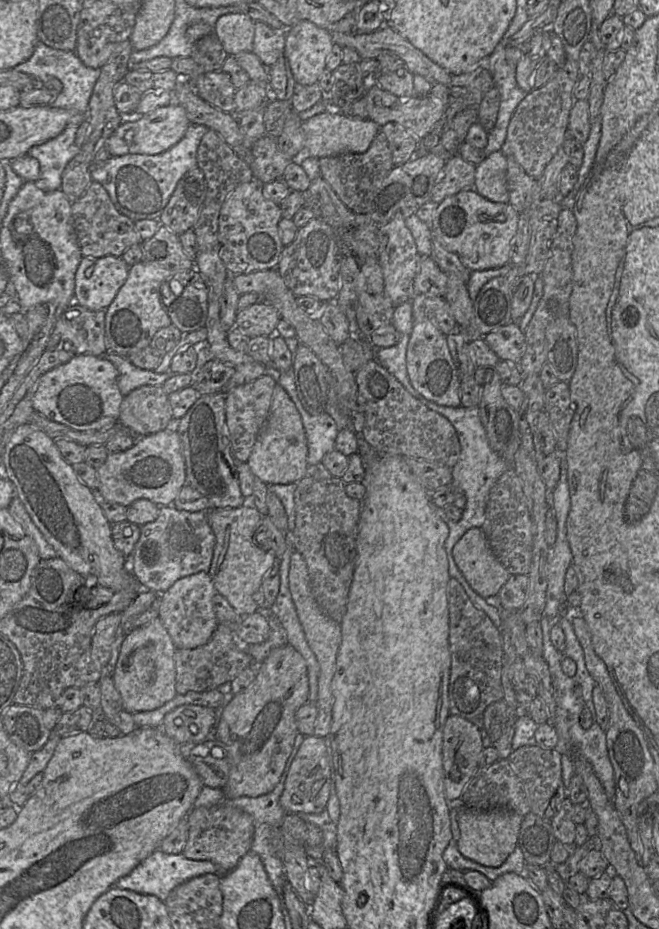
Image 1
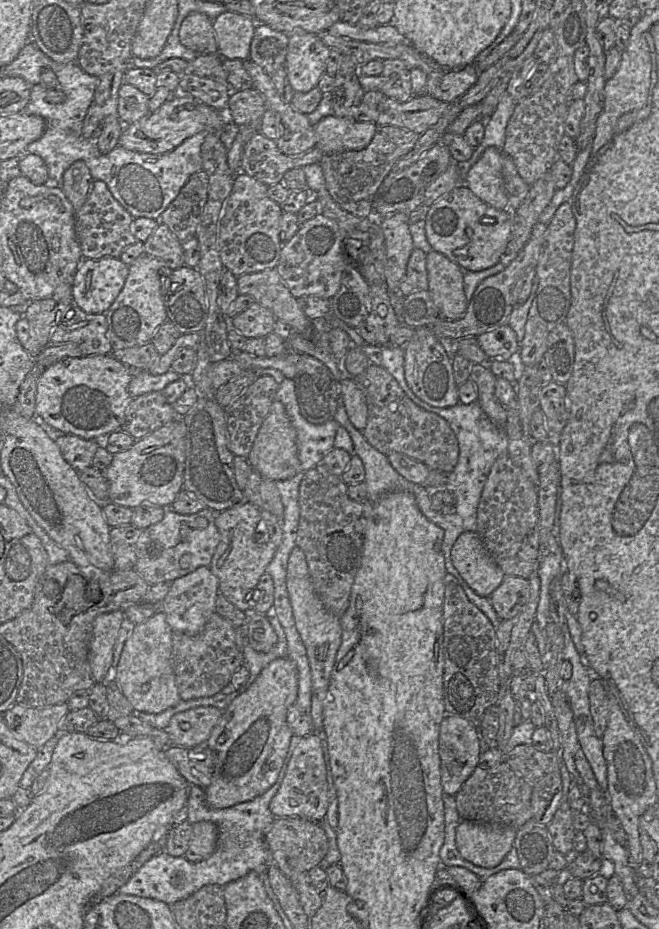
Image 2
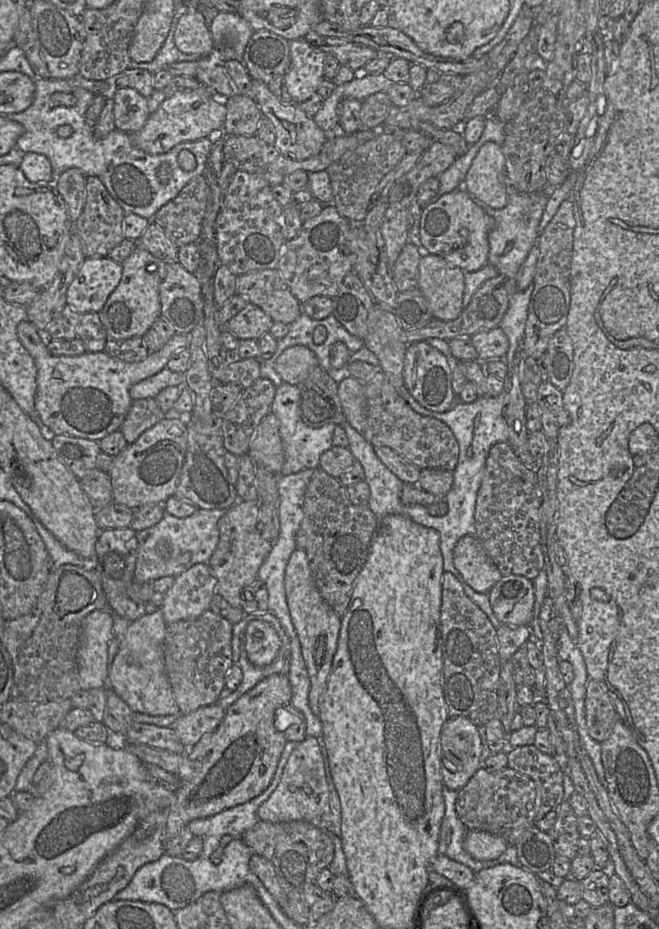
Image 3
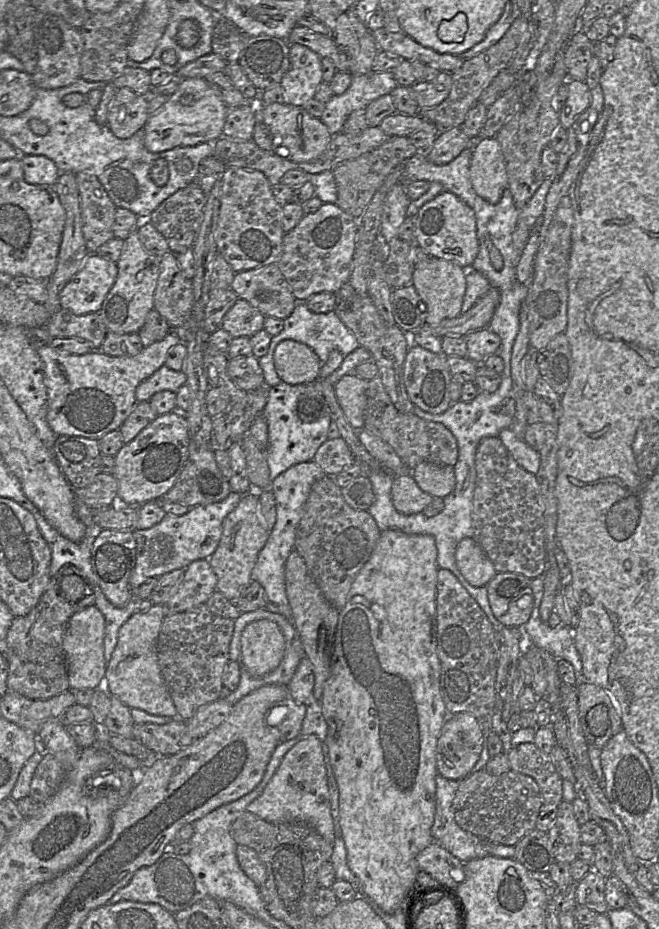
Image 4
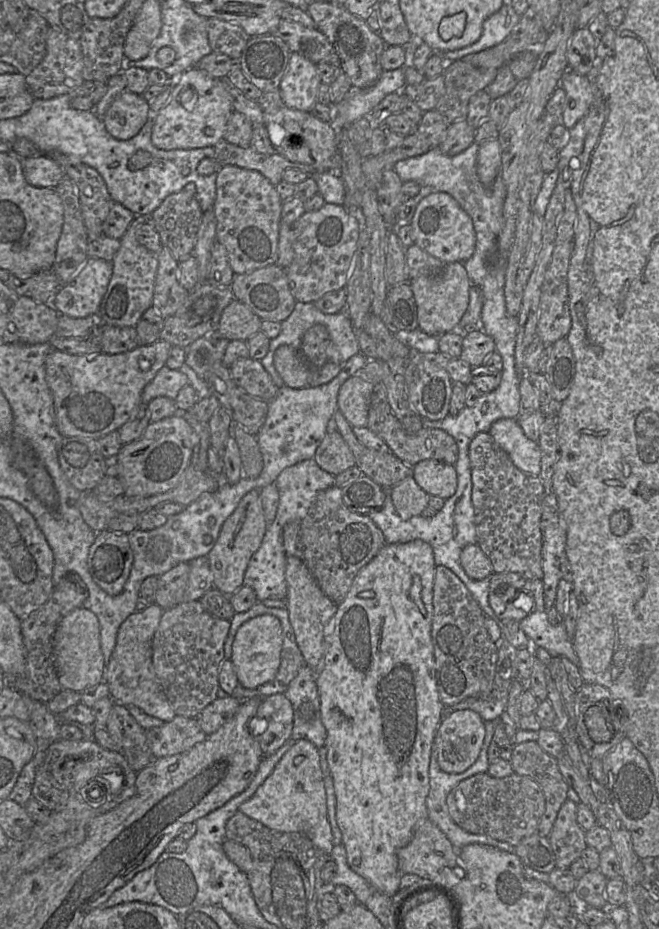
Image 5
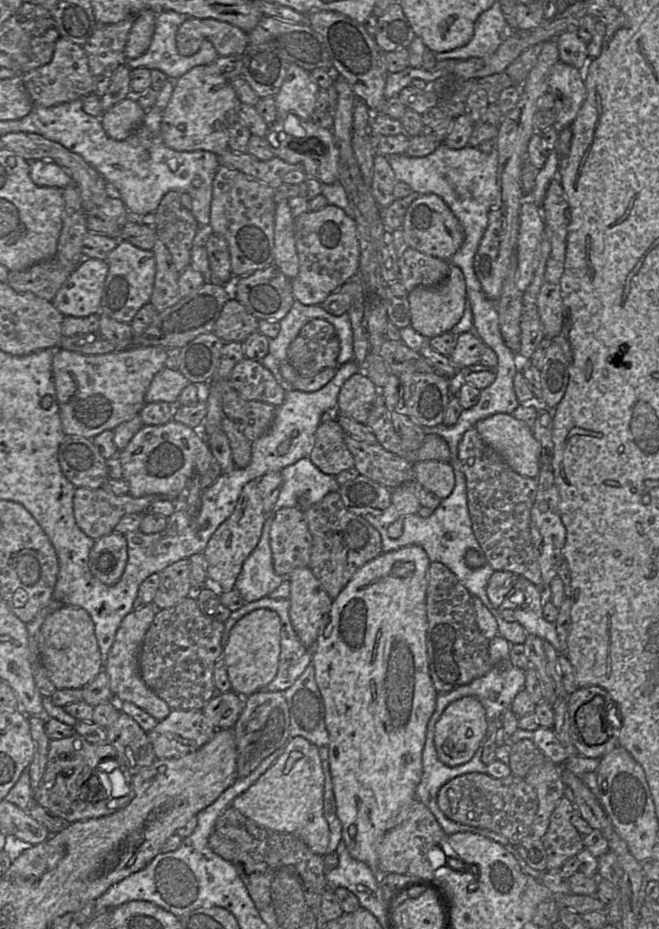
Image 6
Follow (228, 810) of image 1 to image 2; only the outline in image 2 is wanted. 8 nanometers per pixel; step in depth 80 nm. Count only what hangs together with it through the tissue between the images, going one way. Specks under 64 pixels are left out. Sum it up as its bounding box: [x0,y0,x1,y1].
[183,821,217,862]

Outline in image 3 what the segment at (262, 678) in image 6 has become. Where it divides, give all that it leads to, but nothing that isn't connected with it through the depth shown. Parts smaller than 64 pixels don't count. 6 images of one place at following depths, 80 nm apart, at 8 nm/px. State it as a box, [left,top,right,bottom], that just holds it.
[245,620,281,667]

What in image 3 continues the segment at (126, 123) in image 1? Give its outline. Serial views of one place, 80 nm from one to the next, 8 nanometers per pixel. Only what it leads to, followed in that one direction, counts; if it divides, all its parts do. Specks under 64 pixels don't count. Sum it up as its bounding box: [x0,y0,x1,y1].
[130,86,226,154]

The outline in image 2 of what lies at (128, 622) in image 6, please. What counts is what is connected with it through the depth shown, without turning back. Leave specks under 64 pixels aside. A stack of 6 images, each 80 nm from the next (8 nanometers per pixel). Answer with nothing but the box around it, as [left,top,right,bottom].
[113,611,181,714]

